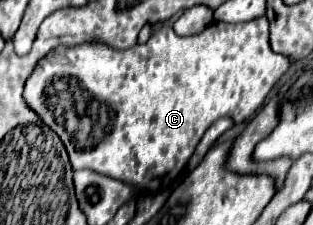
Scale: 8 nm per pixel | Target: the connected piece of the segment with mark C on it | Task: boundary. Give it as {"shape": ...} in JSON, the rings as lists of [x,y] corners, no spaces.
{"shape":[[[261,17],[247,23],[213,21],[205,27],[205,31],[193,37],[179,37],[171,27],[161,27],[145,45],[135,45],[125,51],[115,51],[97,43],[83,43],[71,49],[61,47],[39,61],[33,75],[25,83],[23,97],[27,105],[43,119],[43,123],[57,131],[69,153],[73,171],[91,169],[105,177],[123,181],[139,193],[149,193],[149,187],[164,190],[182,175],[199,139],[215,119],[227,115],[235,123],[247,121],[261,107],[275,81],[289,69],[289,59],[273,53],[267,41],[269,23],[265,17]]]}

